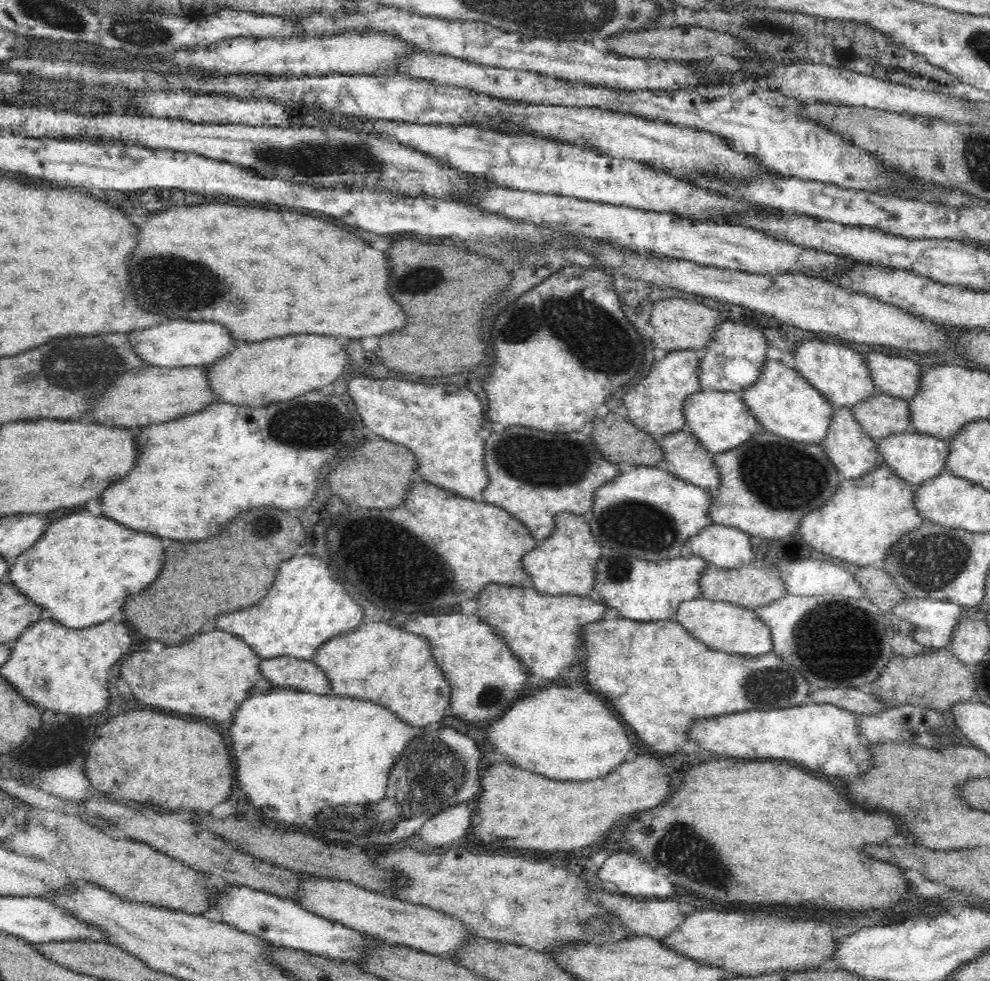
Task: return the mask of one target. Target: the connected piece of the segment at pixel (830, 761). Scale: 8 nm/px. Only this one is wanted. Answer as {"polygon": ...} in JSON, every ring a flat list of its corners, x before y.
{"polygon":[[805,703,772,710,736,711,710,718,696,718,688,728,690,740,712,754,734,758,780,758,798,762,828,776,850,776,868,770,867,743,858,737,856,714,833,704]]}

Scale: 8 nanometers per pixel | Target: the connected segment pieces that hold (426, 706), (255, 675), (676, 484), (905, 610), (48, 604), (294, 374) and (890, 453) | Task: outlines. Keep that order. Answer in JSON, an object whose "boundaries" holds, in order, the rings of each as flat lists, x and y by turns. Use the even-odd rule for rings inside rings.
{"boundaries":[[[386,622,360,624,358,632,328,640,312,656,312,664,320,666,328,677,329,692,386,706,410,726,440,722,450,706,448,681,444,680,444,673,436,662,432,662,428,642]],[[212,630,192,634,184,644,166,646,160,654,136,652,122,664,120,676,132,686,136,700,144,704,224,722,232,718,232,710,248,694,273,690,272,684,260,673,260,660,246,642,240,642,232,634]],[[628,466,593,491,587,519,594,538,607,551,620,549,636,558,656,562,678,558,684,553,688,538,713,524,708,518,710,493,676,478,662,466]],[[907,597,904,602,892,607,890,612,894,613,894,616,897,616,900,621,905,620,910,624,914,624,916,630,911,635,918,644,922,644,925,647,933,647,934,649,948,647,952,628,963,618,963,611,960,605,941,601,940,599]],[[82,512,50,524,44,536,9,566,6,575,20,594,50,610,52,620,82,629,120,612,128,596,156,580,160,562,164,562,164,548,158,538]],[[296,334,286,338,272,338,264,342,236,346,222,360,203,366,208,379,209,400,242,404,252,408,265,407,270,402,284,402,332,384,344,370,348,354,334,342,332,336]],[[904,432,885,435,876,440,876,450,880,459,892,473,900,477,904,482,920,485,922,482,945,472,945,459,948,456,948,444,950,439,938,439,918,432]]]}

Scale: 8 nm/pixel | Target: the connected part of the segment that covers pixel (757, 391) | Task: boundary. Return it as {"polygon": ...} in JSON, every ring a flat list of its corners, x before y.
{"polygon":[[766,358,756,382,740,393,748,412,757,420,760,431,808,444,814,442,818,445,824,440,831,422,833,406,796,369]]}

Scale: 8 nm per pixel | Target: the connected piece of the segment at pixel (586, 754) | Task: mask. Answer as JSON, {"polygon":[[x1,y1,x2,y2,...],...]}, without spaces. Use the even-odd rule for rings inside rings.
{"polygon":[[550,686,534,696,516,700,508,712,504,712,490,724,488,738,494,750,506,754,514,766,556,780,600,778,608,774,608,770,614,770,620,762,624,762,626,754,632,748,624,726,596,694,578,694,576,690,564,686]]}

